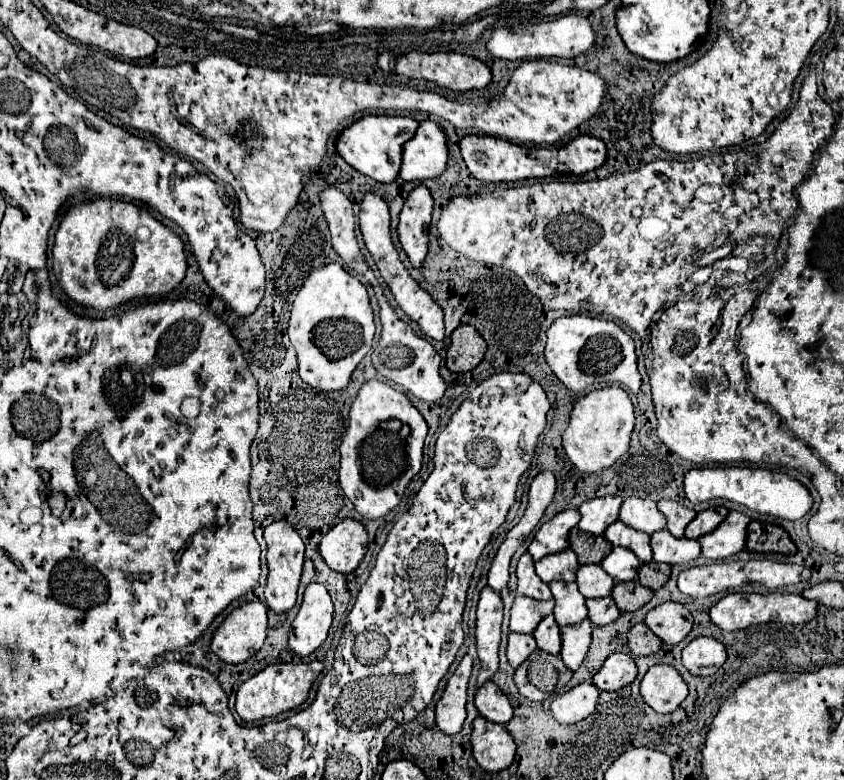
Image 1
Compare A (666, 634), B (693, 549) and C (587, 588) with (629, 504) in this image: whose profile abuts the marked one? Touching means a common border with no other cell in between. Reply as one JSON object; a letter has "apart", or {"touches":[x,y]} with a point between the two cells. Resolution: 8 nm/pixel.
{"A":"apart","B":{"touches":[658,531]},"C":"apart"}

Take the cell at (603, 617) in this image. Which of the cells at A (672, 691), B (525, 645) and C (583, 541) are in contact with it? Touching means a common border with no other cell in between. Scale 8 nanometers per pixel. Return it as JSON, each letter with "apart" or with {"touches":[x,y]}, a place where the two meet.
{"A":"apart","B":"apart","C":"apart"}

